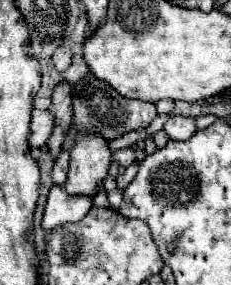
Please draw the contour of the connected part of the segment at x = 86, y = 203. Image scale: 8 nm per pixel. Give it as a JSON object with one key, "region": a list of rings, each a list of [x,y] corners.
{"region":[[[54,186],[48,196],[48,204],[44,210],[42,226],[44,230],[52,230],[54,226],[66,224],[66,222],[78,222],[82,216],[92,208],[92,200],[98,194],[98,190],[90,196],[70,196],[62,186]]]}

